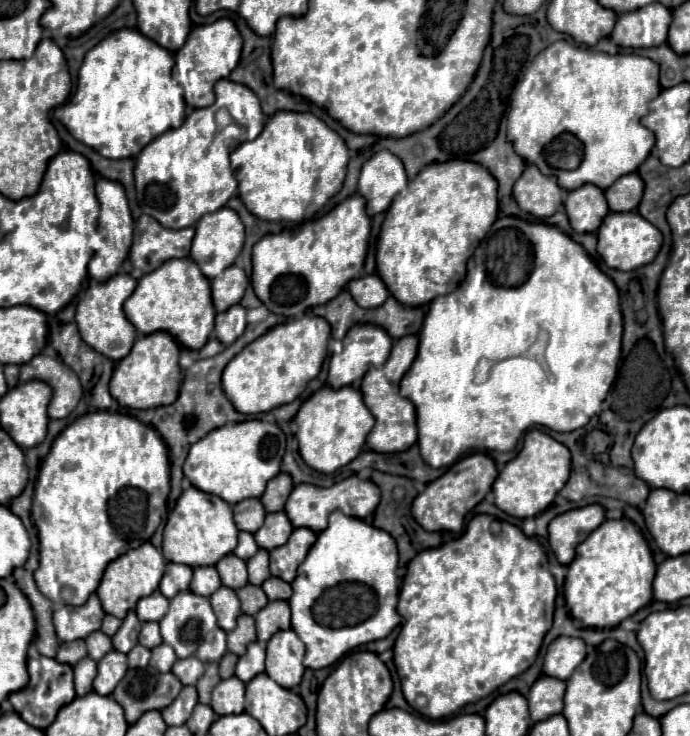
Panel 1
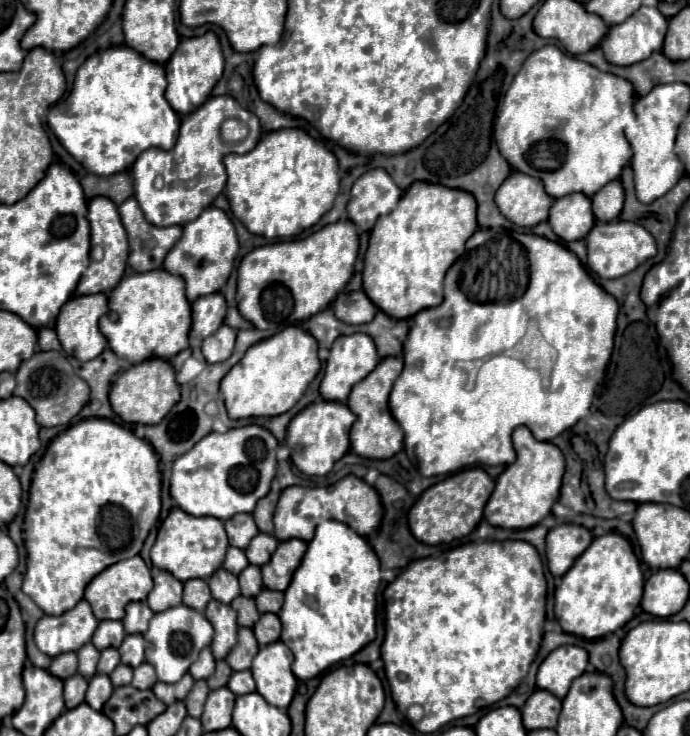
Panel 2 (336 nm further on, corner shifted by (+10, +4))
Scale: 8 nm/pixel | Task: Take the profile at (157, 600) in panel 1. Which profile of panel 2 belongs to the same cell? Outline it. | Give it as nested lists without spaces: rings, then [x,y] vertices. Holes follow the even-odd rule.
[[[131,602],[127,606],[125,618],[121,622],[123,622],[127,634],[145,634],[151,616],[153,616],[153,612],[147,606],[147,602]]]

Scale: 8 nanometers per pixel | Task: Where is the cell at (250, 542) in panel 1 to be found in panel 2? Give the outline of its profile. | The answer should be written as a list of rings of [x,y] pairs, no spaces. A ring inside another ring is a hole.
[[[229,548],[227,550],[227,556],[225,556],[225,562],[223,562],[223,568],[229,570],[231,574],[239,574],[241,570],[245,570],[249,566],[247,562],[247,556],[243,550],[237,550],[237,548]]]

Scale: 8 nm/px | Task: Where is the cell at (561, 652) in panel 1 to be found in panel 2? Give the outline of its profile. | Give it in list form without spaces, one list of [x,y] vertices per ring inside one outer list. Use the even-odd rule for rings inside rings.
[[[559,646],[539,666],[537,688],[547,690],[563,700],[565,694],[569,692],[571,682],[587,670],[587,664],[589,664],[589,656],[583,648]]]

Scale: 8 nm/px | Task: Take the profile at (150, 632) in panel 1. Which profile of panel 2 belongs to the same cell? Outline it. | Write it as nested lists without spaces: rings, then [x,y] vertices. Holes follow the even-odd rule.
[[[129,634],[129,636],[125,636],[123,644],[119,646],[121,664],[127,664],[131,668],[137,668],[145,660],[143,652],[145,652],[145,640],[143,640],[141,634]]]

